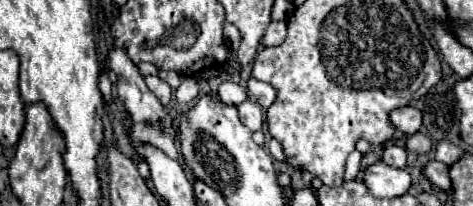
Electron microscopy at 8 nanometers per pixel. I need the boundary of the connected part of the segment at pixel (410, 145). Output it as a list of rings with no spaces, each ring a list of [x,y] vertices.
[[[419,132],[407,138],[407,150],[411,150],[411,152],[417,152],[417,154],[427,154],[431,148],[433,148],[431,138],[427,138],[427,136],[419,134]]]

